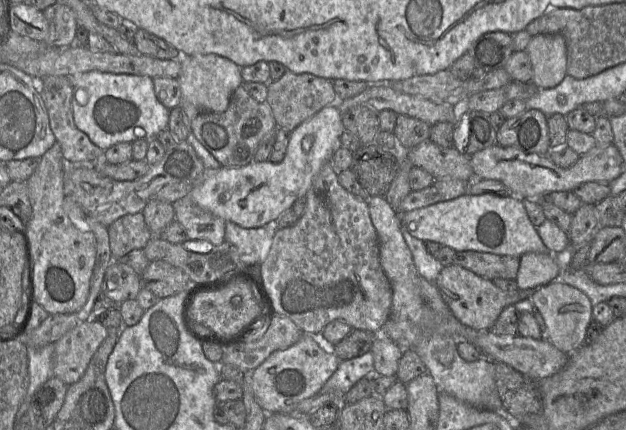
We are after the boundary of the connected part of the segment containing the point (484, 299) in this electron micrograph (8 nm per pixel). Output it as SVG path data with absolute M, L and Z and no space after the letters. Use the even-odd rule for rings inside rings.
M454 264L444 266L435 280L439 292L451 313L462 324L474 329L491 329L502 310L523 299L530 298L534 290L517 290L512 294L496 287L492 280Z

